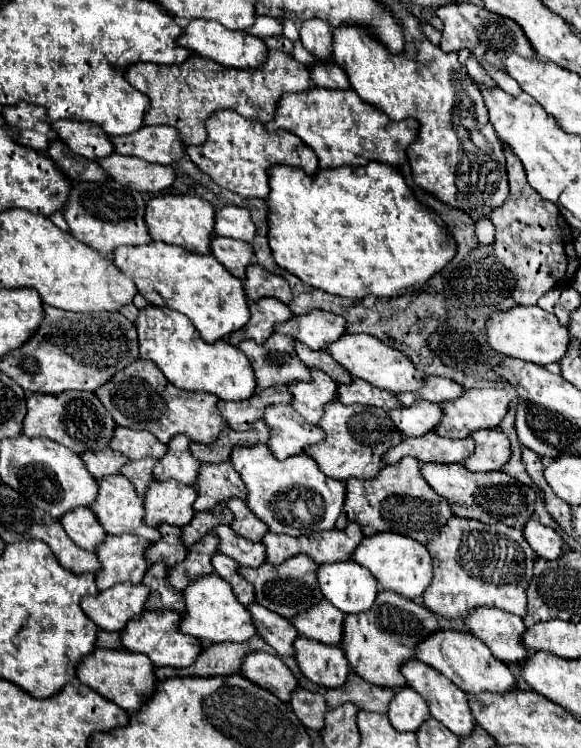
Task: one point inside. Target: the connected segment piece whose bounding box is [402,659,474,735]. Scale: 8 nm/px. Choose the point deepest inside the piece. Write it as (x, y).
(447, 704)

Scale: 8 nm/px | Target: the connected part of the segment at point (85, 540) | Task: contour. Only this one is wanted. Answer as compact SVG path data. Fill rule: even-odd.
M76 507L64 513L60 523L66 535L86 551L94 551L102 543L102 537L106 537L106 531L98 525L98 519L88 507Z

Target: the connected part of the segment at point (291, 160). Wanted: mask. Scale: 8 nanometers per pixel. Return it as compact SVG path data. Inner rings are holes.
M222 109L222 111L216 111L212 113L208 119L206 119L206 131L208 131L208 139L206 143L202 145L196 145L196 147L190 147L186 149L186 153L190 155L190 159L194 161L194 165L206 173L216 185L232 191L232 193L238 193L242 197L258 197L258 199L264 199L266 193L268 193L268 173L266 169L270 165L292 165L292 167L302 167L308 175L314 175L316 169L318 169L318 159L316 159L316 153L300 139L296 137L294 133L288 133L288 131L266 131L264 125L260 121L250 121L250 119L244 119L240 117L238 113L230 111L230 109Z

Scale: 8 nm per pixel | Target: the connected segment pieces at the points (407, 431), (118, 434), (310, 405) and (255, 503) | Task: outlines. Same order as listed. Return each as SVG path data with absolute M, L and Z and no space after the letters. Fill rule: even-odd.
M418 399L410 407L398 407L394 411L388 411L388 415L402 435L420 437L434 431L434 425L438 425L438 421L442 419L442 409L436 403Z
M126 427L114 429L114 435L110 439L110 449L120 451L128 459L144 459L144 457L158 459L162 457L162 453L166 453L166 445L154 441L150 433L142 433Z
M310 369L310 375L310 381L296 381L288 385L288 391L292 393L290 405L304 417L304 421L318 425L324 405L334 399L336 383L320 369Z
M252 445L234 447L230 453L230 463L246 485L246 507L260 521L264 521L270 531L298 537L334 527L346 499L346 489L342 481L326 477L310 455L298 453L298 457L292 455L278 461L266 445Z

